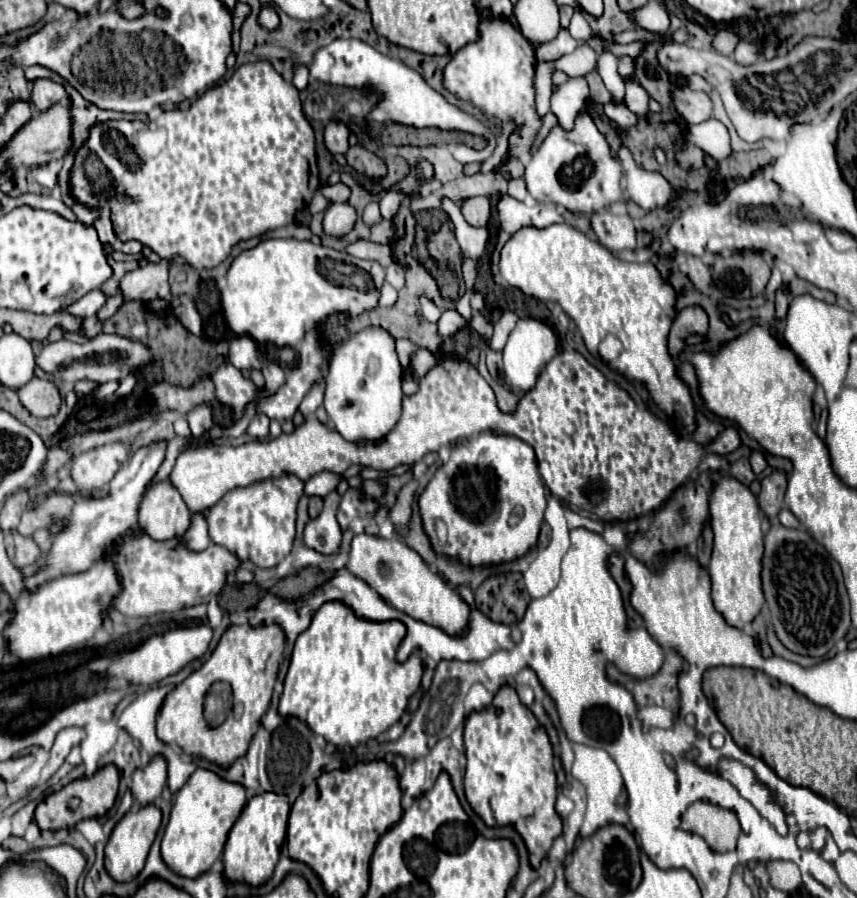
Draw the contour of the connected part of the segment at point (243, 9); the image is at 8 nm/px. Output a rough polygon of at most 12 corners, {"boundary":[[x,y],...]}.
{"boundary":[[247,4],[233,10],[233,50],[239,48],[241,24],[249,14]]}

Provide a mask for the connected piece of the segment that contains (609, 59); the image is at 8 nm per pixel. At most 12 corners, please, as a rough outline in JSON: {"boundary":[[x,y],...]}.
{"boundary":[[610,45],[597,62],[605,88],[621,104],[625,84],[617,74],[618,55],[625,47]]}

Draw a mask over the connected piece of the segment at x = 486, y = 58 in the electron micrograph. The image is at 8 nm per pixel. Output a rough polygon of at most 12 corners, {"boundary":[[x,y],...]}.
{"boundary":[[507,20],[453,54],[445,86],[499,122],[529,154],[535,50]]}

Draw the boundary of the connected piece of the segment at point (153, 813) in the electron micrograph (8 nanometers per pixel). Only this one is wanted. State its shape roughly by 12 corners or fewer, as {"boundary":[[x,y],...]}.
{"boundary":[[161,810],[129,812],[105,846],[105,870],[131,882],[161,824]]}

